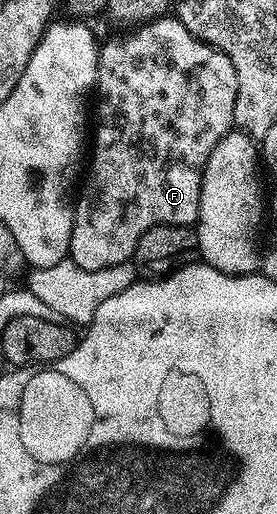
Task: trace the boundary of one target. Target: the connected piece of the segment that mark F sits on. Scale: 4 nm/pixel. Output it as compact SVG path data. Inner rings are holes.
M175 17L156 19L153 23L145 23L133 30L129 39L112 39L108 44L100 47L98 69L96 70L95 98L100 98L100 104L94 107L94 142L90 147L90 163L92 159L92 172L84 183L84 192L79 192L74 203L72 213L72 236L68 253L70 259L84 270L100 270L107 267L118 266L120 263L129 262L135 256L136 246L146 233L155 227L186 227L195 224L200 215L200 190L204 166L212 150L218 145L223 135L233 130L236 118L234 117L234 101L238 93L238 77L234 73L234 65L230 65L230 57L209 43L203 43L182 21Z

